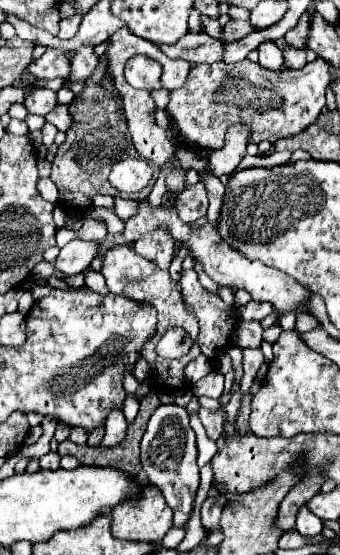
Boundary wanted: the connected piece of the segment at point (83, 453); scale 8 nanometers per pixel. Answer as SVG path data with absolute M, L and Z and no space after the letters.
M150 391L142 403L136 419L128 425L128 433L124 441L120 441L114 447L90 447L90 445L74 445L72 441L62 441L58 447L58 453L74 455L82 465L96 465L96 467L118 467L120 471L128 473L130 477L140 475L140 439L146 431L148 419L152 413L160 407L158 393Z

